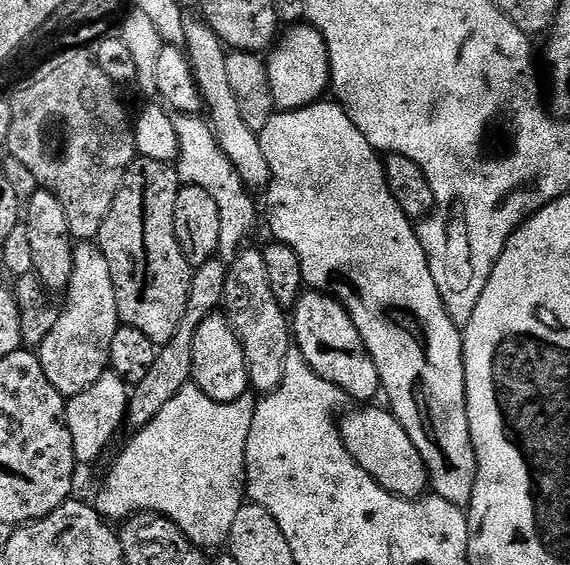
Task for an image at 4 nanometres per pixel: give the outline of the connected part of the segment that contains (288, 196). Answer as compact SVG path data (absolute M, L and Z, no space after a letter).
M320 99L314 105L306 105L300 109L289 109L276 112L265 123L265 127L259 135L261 151L265 151L265 159L269 163L271 172L271 184L265 190L267 196L267 225L271 228L271 237L276 241L285 243L297 251L297 259L301 259L301 275L303 276L304 286L312 290L328 293L330 297L345 307L349 319L357 327L373 363L377 367L377 375L382 392L387 393L386 404L389 411L399 420L401 427L413 439L413 447L421 451L421 459L427 468L427 480L434 496L442 499L444 506L459 505L455 507L470 506L473 499L473 487L477 479L477 459L475 458L475 448L471 442L471 432L469 431L469 415L467 414L467 388L465 387L465 367L463 366L463 334L460 326L453 323L453 319L445 311L441 295L437 291L437 283L433 283L433 271L429 271L429 259L425 255L425 247L421 247L419 234L412 218L401 211L397 199L389 191L387 181L383 177L383 161L380 154L357 131L357 123L349 119L349 115L343 106L331 99Z

